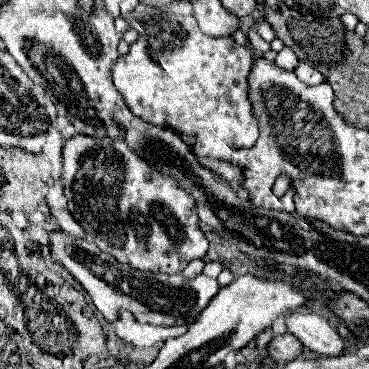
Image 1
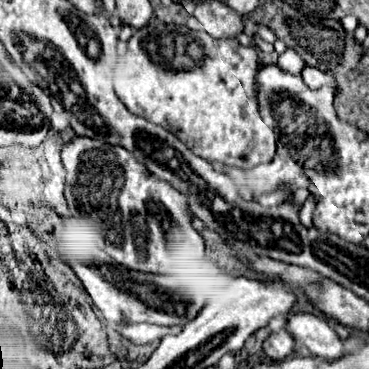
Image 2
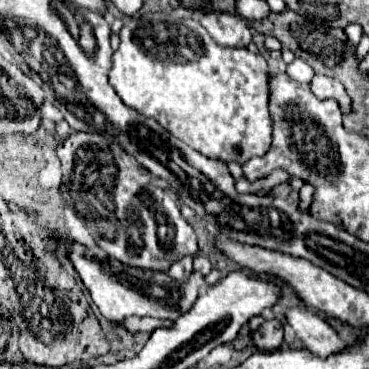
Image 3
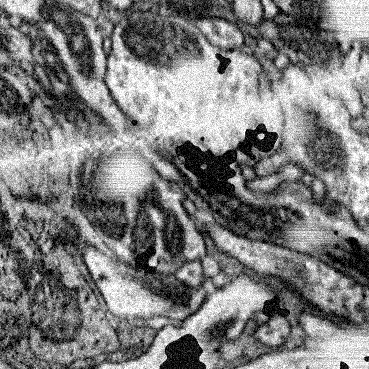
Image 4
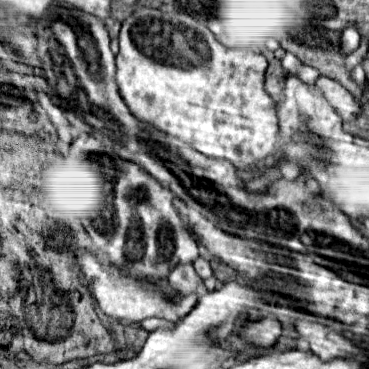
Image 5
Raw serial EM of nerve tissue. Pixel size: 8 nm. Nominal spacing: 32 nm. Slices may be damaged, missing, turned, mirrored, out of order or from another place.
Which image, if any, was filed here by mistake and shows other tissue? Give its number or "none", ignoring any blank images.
none

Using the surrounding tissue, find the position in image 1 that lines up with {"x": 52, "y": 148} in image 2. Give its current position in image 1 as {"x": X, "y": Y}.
{"x": 54, "y": 149}

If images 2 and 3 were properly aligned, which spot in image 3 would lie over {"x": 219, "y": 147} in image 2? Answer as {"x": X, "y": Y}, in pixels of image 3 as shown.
{"x": 212, "y": 139}

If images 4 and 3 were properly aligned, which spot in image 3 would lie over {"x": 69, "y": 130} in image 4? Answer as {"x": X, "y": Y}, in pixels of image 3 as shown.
{"x": 76, "y": 126}

